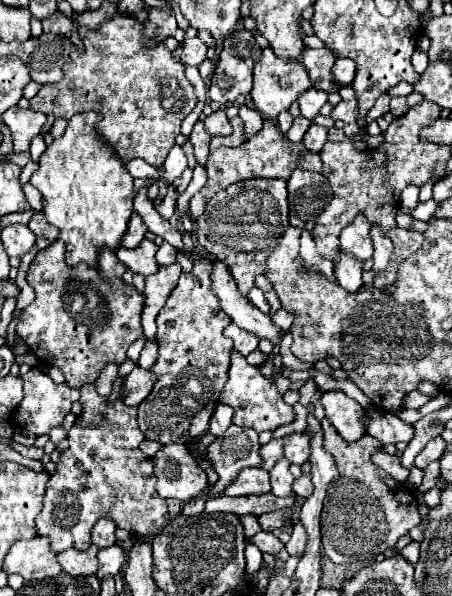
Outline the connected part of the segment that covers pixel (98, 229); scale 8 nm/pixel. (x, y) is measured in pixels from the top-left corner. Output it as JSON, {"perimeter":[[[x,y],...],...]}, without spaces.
{"perimeter":[[[95,111],[77,113],[69,121],[65,133],[55,139],[47,151],[39,159],[39,171],[33,173],[31,185],[39,189],[43,195],[43,213],[47,221],[59,229],[59,239],[67,245],[67,265],[75,267],[79,263],[87,263],[89,267],[99,267],[99,251],[103,247],[111,247],[117,251],[121,247],[123,233],[127,233],[127,223],[133,213],[133,177],[125,171],[123,161],[105,147],[105,141],[95,131],[95,123],[101,117]]]}

